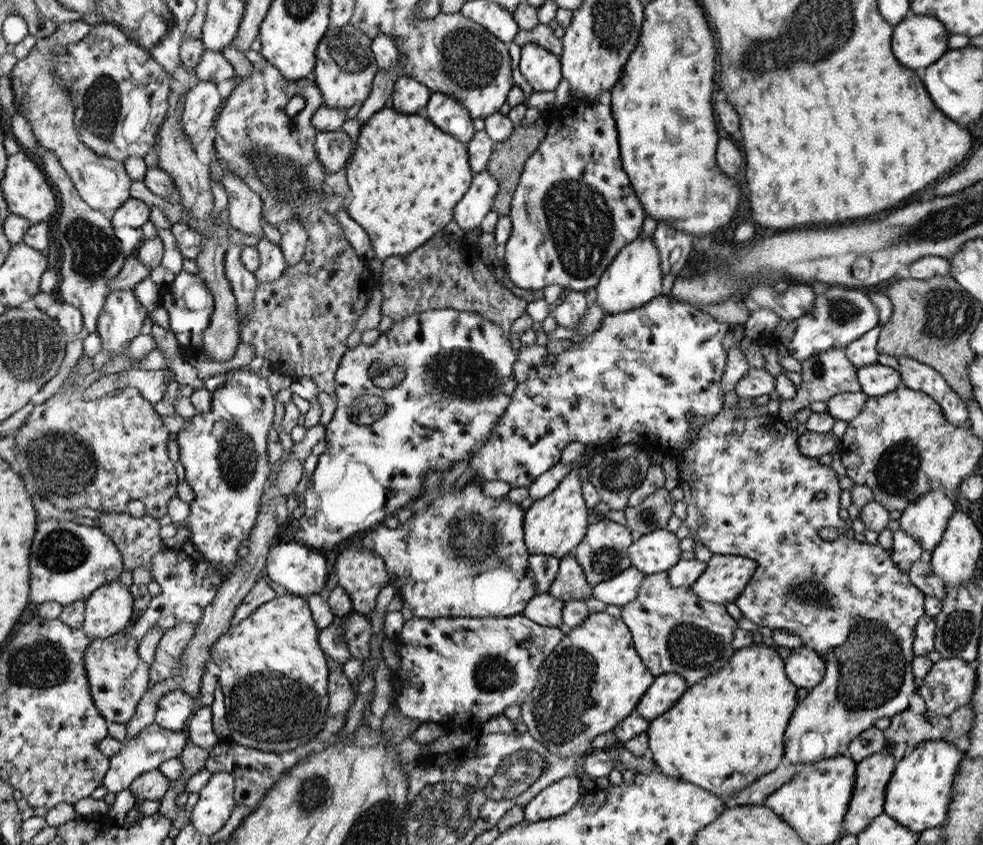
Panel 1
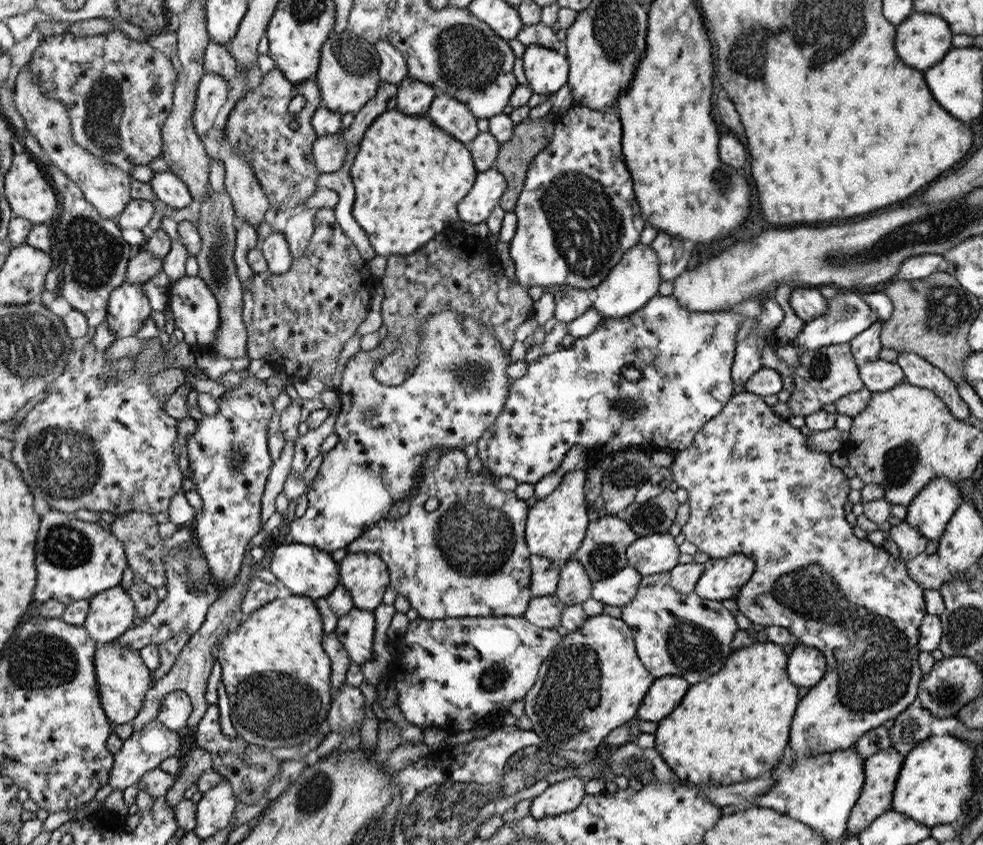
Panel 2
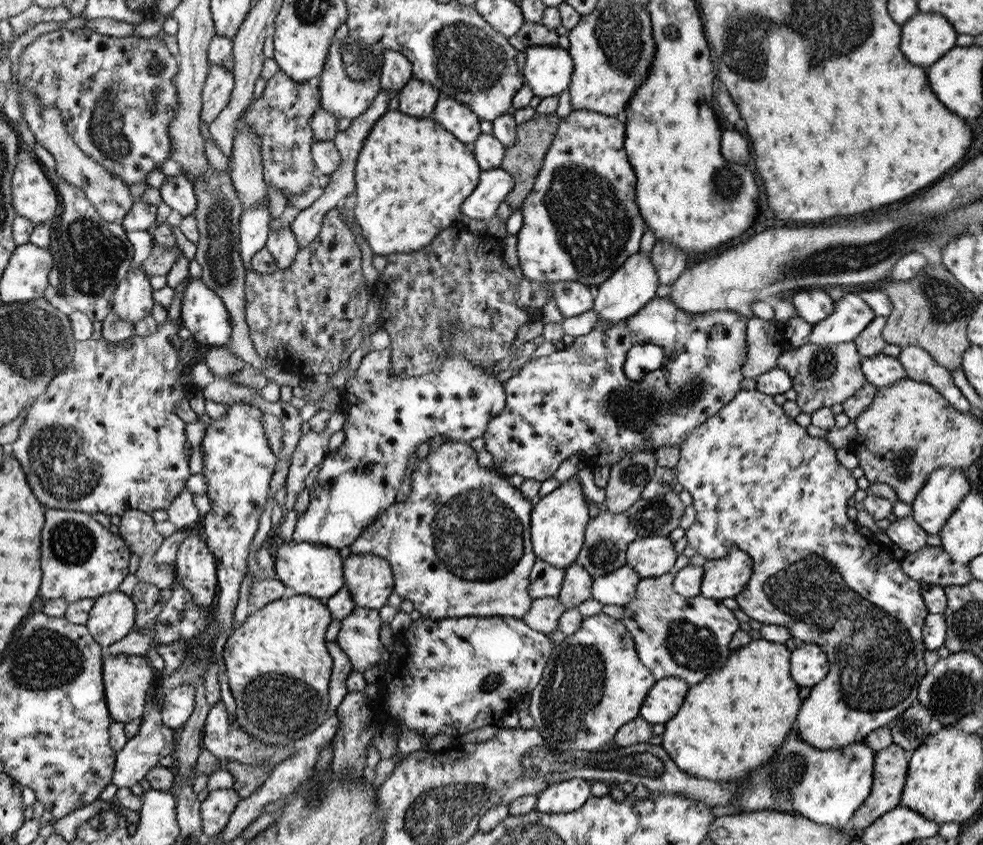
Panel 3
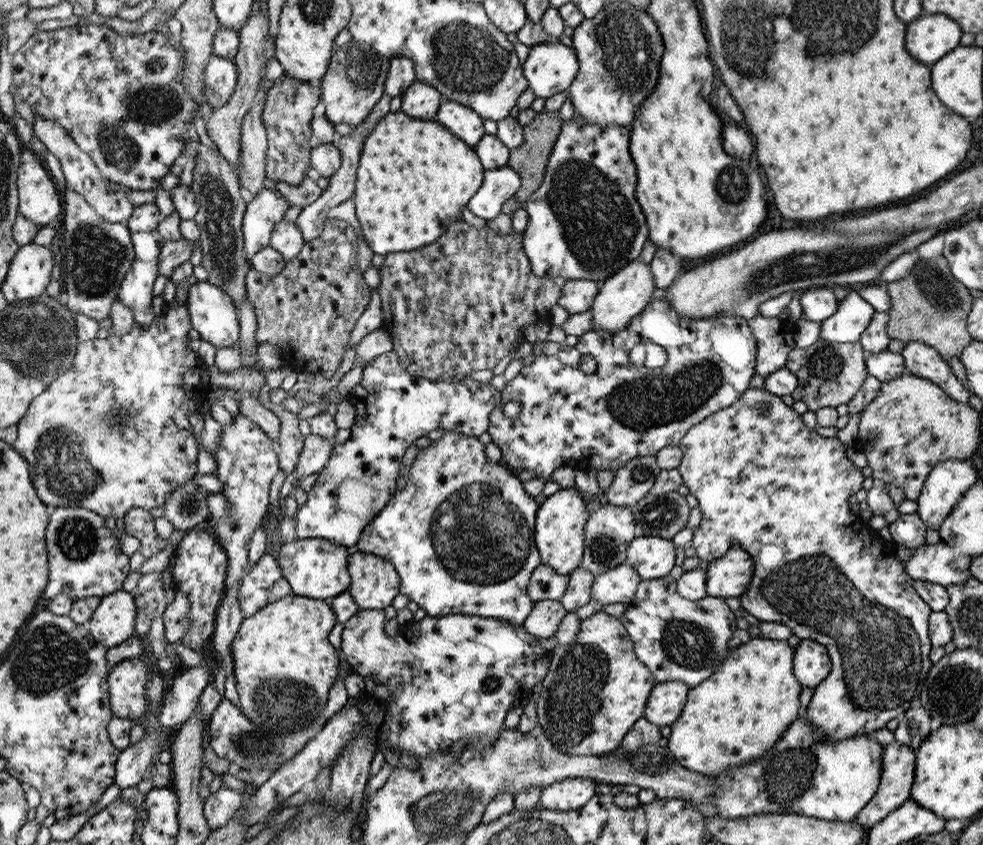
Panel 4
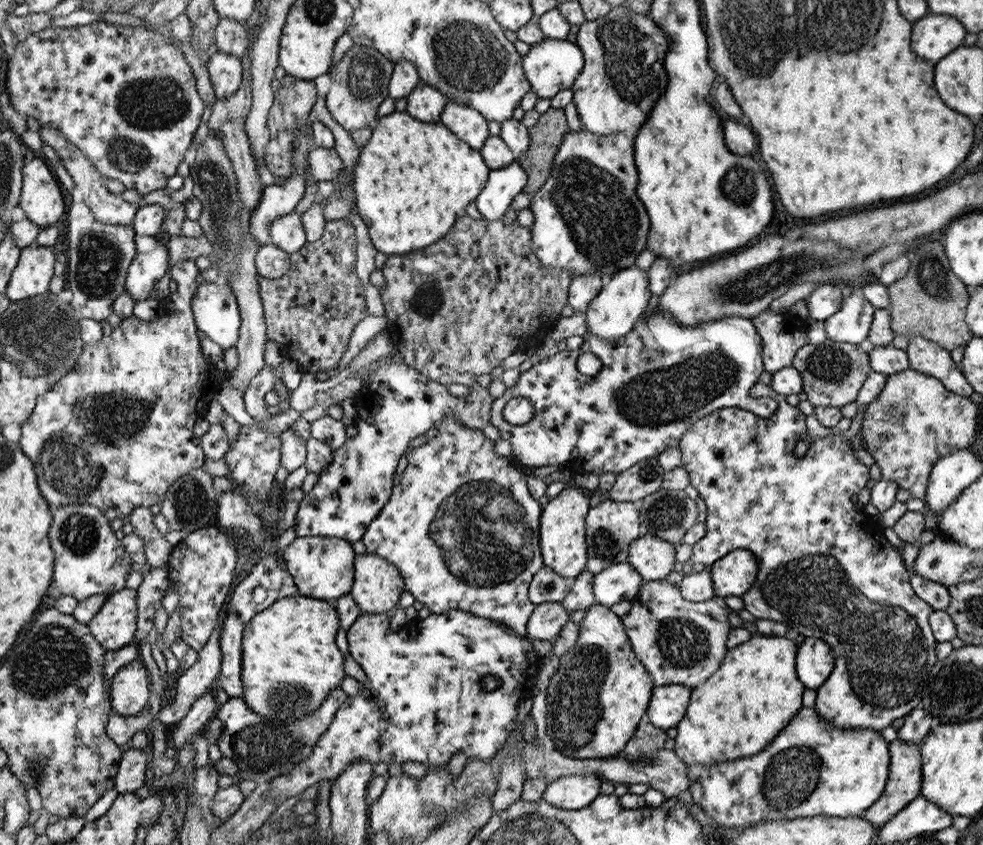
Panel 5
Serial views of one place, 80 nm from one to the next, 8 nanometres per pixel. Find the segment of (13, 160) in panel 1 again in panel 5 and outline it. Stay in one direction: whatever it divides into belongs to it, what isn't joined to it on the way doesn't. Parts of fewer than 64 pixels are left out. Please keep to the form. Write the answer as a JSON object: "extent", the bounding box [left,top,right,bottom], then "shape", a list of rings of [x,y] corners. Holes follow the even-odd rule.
{"extent":[19,156,66,228],"shape":[[[36,156],[36,160],[24,164],[21,173],[23,183],[19,205],[24,214],[42,228],[56,225],[66,214],[66,202],[48,166]]]}

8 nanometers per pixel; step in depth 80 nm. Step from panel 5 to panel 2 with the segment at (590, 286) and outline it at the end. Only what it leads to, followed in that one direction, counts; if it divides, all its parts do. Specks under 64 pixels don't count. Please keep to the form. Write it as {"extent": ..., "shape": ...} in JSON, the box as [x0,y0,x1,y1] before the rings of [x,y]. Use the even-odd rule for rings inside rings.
{"extent":[555,285,593,324],"shape":[[[562,285],[558,286],[556,296],[560,298],[555,306],[555,318],[559,324],[572,322],[593,307],[592,300],[584,289]]]}

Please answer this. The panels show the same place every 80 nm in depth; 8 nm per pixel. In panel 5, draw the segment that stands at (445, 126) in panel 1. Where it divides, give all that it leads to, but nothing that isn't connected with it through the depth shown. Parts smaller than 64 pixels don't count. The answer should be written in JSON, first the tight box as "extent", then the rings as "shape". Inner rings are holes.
{"extent":[439,102,488,150],"shape":[[[447,102],[439,122],[449,127],[458,138],[470,143],[474,150],[481,150],[488,140],[488,122],[480,111],[473,107]]]}

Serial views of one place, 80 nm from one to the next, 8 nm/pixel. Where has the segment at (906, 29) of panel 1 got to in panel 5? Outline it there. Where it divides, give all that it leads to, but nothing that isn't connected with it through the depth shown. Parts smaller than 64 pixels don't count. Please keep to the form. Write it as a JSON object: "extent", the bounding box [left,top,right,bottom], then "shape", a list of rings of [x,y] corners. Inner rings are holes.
{"extent":[912,15,967,62],"shape":[[[924,15],[912,26],[912,50],[932,62],[942,60],[946,54],[964,44],[967,30],[950,15]]]}

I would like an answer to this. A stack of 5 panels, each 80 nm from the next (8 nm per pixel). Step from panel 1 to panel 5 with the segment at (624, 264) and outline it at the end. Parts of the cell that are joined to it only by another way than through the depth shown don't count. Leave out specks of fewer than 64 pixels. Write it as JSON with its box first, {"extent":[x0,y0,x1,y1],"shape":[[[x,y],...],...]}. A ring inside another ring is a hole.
{"extent":[585,266,650,341],"shape":[[[632,266],[613,274],[585,311],[587,333],[606,341],[620,340],[632,333],[650,300],[648,271]]]}

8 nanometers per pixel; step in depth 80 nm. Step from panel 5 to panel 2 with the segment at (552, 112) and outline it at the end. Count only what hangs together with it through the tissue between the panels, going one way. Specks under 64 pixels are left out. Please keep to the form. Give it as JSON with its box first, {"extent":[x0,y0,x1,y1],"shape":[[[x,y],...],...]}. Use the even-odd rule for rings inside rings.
{"extent":[494,115,555,212],"shape":[[[546,115],[540,119],[518,123],[514,127],[510,140],[500,144],[500,153],[498,153],[494,168],[504,175],[507,182],[505,194],[499,202],[506,212],[512,212],[516,208],[518,197],[525,188],[525,178],[528,176],[529,166],[532,165],[533,158],[548,145],[552,134],[555,134],[554,124],[552,124],[552,120],[548,120],[548,115]]]}

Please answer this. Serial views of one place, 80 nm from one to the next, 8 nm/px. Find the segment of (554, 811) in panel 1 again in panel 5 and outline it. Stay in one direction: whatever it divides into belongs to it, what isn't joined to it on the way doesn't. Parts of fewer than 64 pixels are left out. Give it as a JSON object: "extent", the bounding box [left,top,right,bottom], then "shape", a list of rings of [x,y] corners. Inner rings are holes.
{"extent":[544,775,604,810],"shape":[[[596,775],[562,776],[548,786],[544,792],[544,801],[564,810],[581,810],[595,804],[600,796],[600,787],[604,780]]]}

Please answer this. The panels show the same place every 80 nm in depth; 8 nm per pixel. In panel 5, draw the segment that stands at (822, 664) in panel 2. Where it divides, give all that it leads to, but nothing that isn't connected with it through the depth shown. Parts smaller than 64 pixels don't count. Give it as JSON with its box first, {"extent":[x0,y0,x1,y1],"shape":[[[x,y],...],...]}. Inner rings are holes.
{"extent":[798,637,835,689],"shape":[[[805,637],[800,646],[802,646],[802,650],[798,650],[798,674],[802,674],[800,680],[806,682],[807,687],[817,689],[825,684],[835,668],[834,654],[830,652],[832,647],[820,638],[810,637]]]}

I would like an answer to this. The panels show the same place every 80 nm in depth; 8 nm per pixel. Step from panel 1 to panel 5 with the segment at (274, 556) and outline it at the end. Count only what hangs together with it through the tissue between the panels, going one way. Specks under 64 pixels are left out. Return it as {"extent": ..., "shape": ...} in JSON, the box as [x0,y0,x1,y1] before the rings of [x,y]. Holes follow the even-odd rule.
{"extent":[277,537,356,601],"shape":[[[296,537],[281,556],[277,557],[283,564],[286,574],[293,578],[302,596],[336,601],[337,598],[344,597],[353,590],[356,554],[352,550],[352,543],[345,538]]]}

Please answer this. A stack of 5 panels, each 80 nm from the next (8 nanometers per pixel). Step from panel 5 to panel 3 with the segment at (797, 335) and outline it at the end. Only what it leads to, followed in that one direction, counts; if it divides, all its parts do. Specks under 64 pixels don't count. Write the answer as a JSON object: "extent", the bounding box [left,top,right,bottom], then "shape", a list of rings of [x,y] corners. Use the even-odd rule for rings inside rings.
{"extent":[744,317,789,378],"shape":[[[753,317],[748,321],[748,348],[749,357],[746,358],[744,371],[745,378],[756,378],[766,371],[772,370],[778,364],[778,356],[784,354],[789,347],[786,338],[782,336],[785,332],[785,323],[770,323],[762,318]]]}

